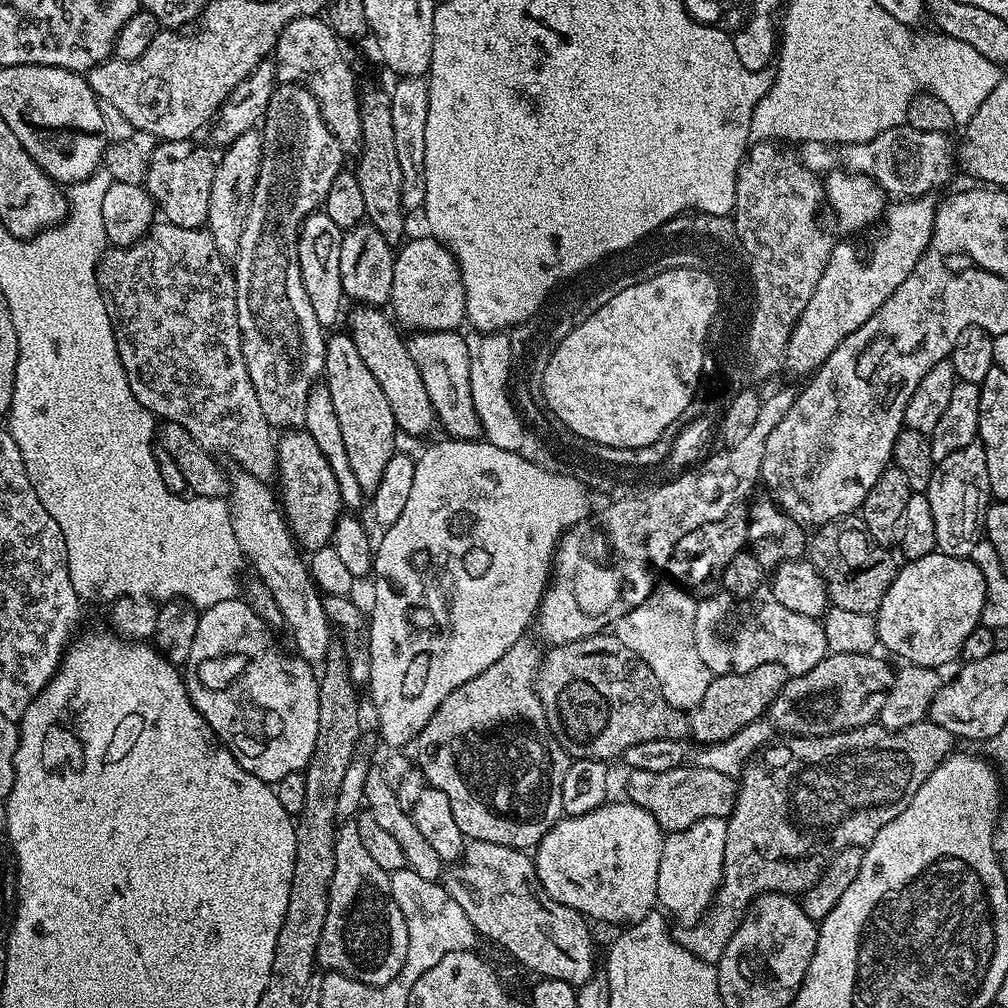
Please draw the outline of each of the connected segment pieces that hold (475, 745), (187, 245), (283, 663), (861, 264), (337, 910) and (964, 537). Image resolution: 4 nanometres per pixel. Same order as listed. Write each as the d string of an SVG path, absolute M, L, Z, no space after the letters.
M521 638L518 642L514 642L514 646L510 646L510 650L506 650L506 654L502 654L502 658L498 658L498 662L494 662L482 674L470 678L470 682L458 686L456 690L450 693L414 741L414 749L416 748L414 760L418 765L419 771L424 773L425 781L431 787L442 790L442 794L446 794L446 798L450 801L450 810L454 810L454 822L458 822L458 830L462 830L462 834L469 841L481 840L482 842L494 842L498 846L532 850L540 843L543 836L564 816L562 781L566 779L566 770L570 763L570 757L567 752L562 750L562 746L554 738L554 734L546 722L546 714L542 710L539 698L536 696L536 672L540 669L541 659L541 649L536 649L528 641L528 638Z
M156 222L153 223L152 227L149 229L147 235L141 237L139 241L128 246L128 247L109 247L105 251L104 255L101 256L99 264L96 266L96 280L100 284L100 291L104 293L107 303L110 305L111 315L114 317L114 327L116 330L116 349L120 351L120 361L124 367L124 373L128 379L128 385L130 390L134 394L136 401L148 412L152 413L153 417L159 418L161 416L161 421L177 424L182 426L182 430L186 430L191 436L196 439L198 446L202 446L213 454L221 454L220 452L225 452L234 463L240 464L239 466L243 471L249 472L251 476L258 478L259 480L268 482L277 475L277 437L272 437L272 432L274 433L273 425L269 424L266 414L262 410L262 402L258 402L258 394L254 390L254 386L250 382L250 370L246 366L246 358L244 357L244 338L238 326L238 310L236 309L236 277L234 275L233 269L230 267L229 261L225 258L222 253L218 250L218 246L214 242L212 233L205 230L204 228L183 228L182 226L174 226L173 224L167 222Z
M243 598L218 602L214 606L203 609L200 612L200 621L198 622L198 634L194 634L194 646L190 650L191 667L196 667L196 676L200 679L200 684L205 688L205 692L195 697L194 703L207 720L215 734L217 740L224 747L232 751L232 757L250 774L254 774L258 779L265 782L275 782L286 778L286 774L303 772L308 767L310 758L314 754L314 742L318 742L318 702L320 701L320 682L313 665L307 664L303 658L288 652L284 648L276 645L276 636L268 629L268 624L247 604Z
M927 194L901 199L893 208L891 205L886 212L888 229L873 246L868 260L863 260L852 244L833 243L826 270L822 270L822 278L818 278L818 286L814 286L814 294L810 294L810 302L806 302L806 310L802 310L788 339L782 361L785 369L788 367L796 376L811 377L823 366L826 358L834 354L838 345L854 334L854 330L868 321L882 302L906 282L932 237L938 204L931 199L933 197Z
M344 822L336 829L336 861L334 862L334 878L330 882L330 890L328 891L328 913L326 914L326 922L322 926L322 938L320 945L316 951L316 963L321 969L327 970L332 974L348 976L352 980L357 980L363 984L368 984L371 988L381 988L383 984L388 984L402 970L402 966L406 962L406 954L408 953L408 931L406 930L406 918L402 914L402 910L398 906L398 902L394 902L392 897L392 877L389 872L382 870L382 866L374 863L374 858L370 858L366 846L362 846L362 834L358 834L358 826L354 822Z
M974 442L946 454L932 470L926 493L930 512L934 514L936 547L947 556L971 557L974 546L981 543L984 532L984 516L993 503L990 490L990 466L984 445Z

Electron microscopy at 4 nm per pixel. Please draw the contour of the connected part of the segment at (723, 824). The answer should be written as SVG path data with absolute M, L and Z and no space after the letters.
M719 816L699 820L689 828L672 830L665 835L656 891L659 907L665 913L673 912L680 922L696 922L711 908L720 879L724 877L727 834L727 819Z

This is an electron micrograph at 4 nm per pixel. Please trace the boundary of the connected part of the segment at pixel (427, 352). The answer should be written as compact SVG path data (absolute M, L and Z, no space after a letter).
M459 331L454 332L416 332L408 340L410 358L414 358L414 366L418 366L418 374L422 374L422 382L426 385L426 394L430 394L430 402L436 411L439 427L445 428L447 435L454 440L479 441L482 436L480 415L476 412L474 398L470 388L470 354L467 339Z

